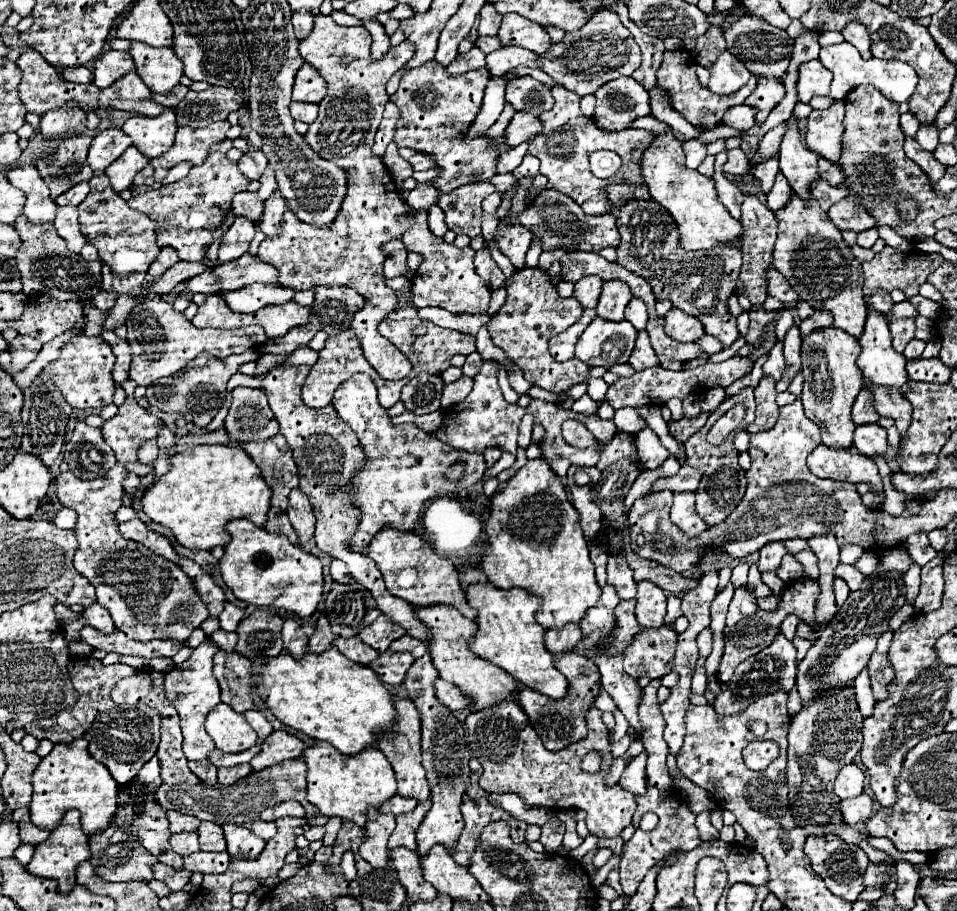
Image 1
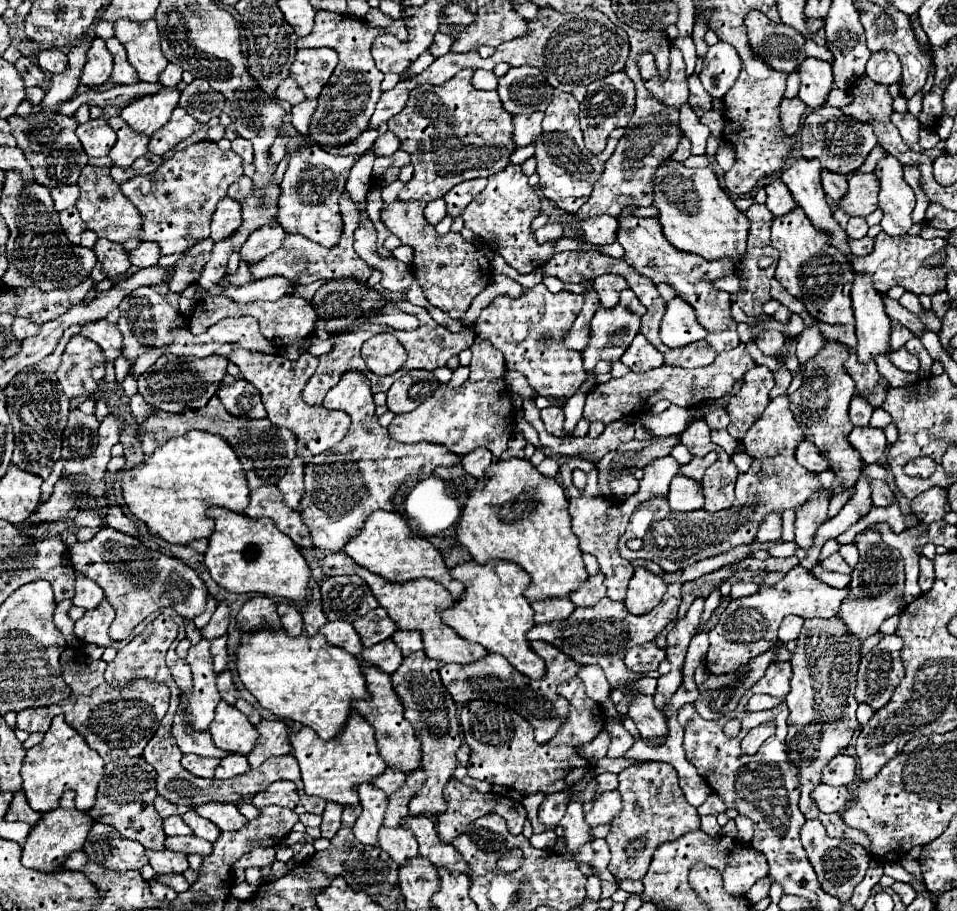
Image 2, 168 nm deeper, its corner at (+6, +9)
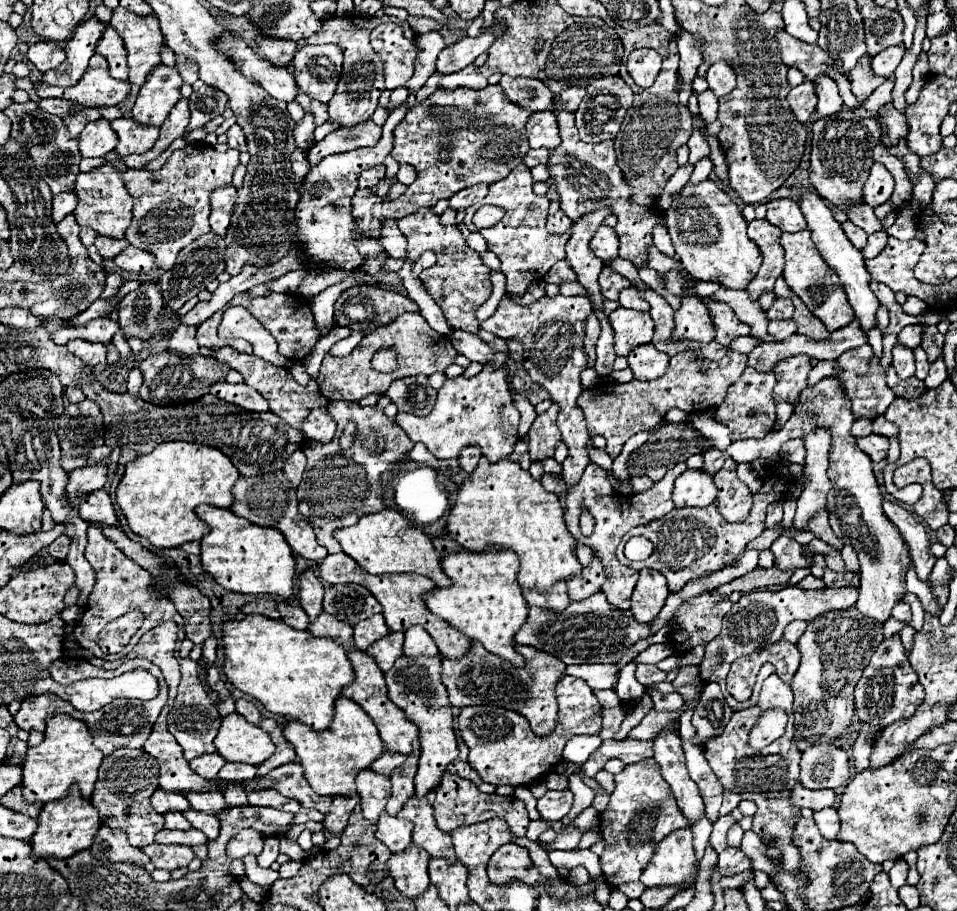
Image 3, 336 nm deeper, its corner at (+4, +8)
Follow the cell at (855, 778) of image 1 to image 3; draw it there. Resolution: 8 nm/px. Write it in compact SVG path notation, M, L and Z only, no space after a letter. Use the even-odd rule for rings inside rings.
M814 744L802 752L800 782L806 788L840 788L850 780L850 760L834 744Z

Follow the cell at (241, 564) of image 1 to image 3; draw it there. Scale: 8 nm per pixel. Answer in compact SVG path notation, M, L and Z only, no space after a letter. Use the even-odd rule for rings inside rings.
M206 504L198 506L196 514L212 528L200 542L202 566L222 588L244 594L274 594L280 598L290 598L294 594L296 560L282 532L270 526L250 524L246 518L238 518L232 510Z

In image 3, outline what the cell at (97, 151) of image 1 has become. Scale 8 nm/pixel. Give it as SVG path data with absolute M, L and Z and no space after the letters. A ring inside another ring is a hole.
M100 118L96 122L88 122L80 132L80 152L84 158L106 156L118 144L118 136L112 130L110 122Z

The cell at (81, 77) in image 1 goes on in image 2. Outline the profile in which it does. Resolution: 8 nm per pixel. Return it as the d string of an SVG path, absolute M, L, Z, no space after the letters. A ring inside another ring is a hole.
M44 49L44 51L38 51L36 53L36 59L38 59L38 65L42 71L48 71L48 73L62 73L68 65L68 59L66 59L66 53L62 53L60 49Z

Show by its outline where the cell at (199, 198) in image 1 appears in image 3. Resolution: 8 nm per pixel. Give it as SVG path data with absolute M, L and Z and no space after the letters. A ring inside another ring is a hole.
M194 142L182 150L174 150L158 172L126 170L122 180L134 198L134 218L126 230L126 240L140 250L152 252L158 268L170 270L186 244L210 232L210 192L232 184L232 172L240 164L238 156L238 150L222 154L206 142Z

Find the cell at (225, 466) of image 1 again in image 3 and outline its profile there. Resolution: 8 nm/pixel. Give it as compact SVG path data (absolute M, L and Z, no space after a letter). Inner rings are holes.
M162 442L150 454L126 464L124 478L116 490L116 502L128 518L130 530L158 548L176 548L184 542L202 540L210 528L196 516L196 506L210 504L230 508L232 488L240 472L230 458L216 448L194 442Z

